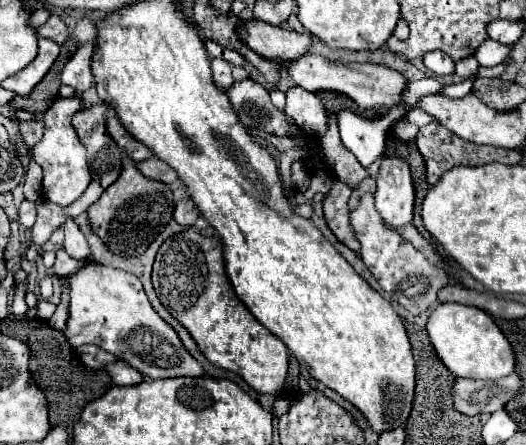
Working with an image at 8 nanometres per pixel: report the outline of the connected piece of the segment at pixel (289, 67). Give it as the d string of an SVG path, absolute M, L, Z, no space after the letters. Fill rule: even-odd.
M311 53L301 55L301 59L275 61L275 63L281 69L285 69L299 87L311 93L317 93L317 91L343 93L363 109L375 109L375 107L391 109L401 101L401 91L407 85L407 79L399 71L393 71L383 65L373 65L373 63L341 63L341 61L329 61L325 57L311 55Z

